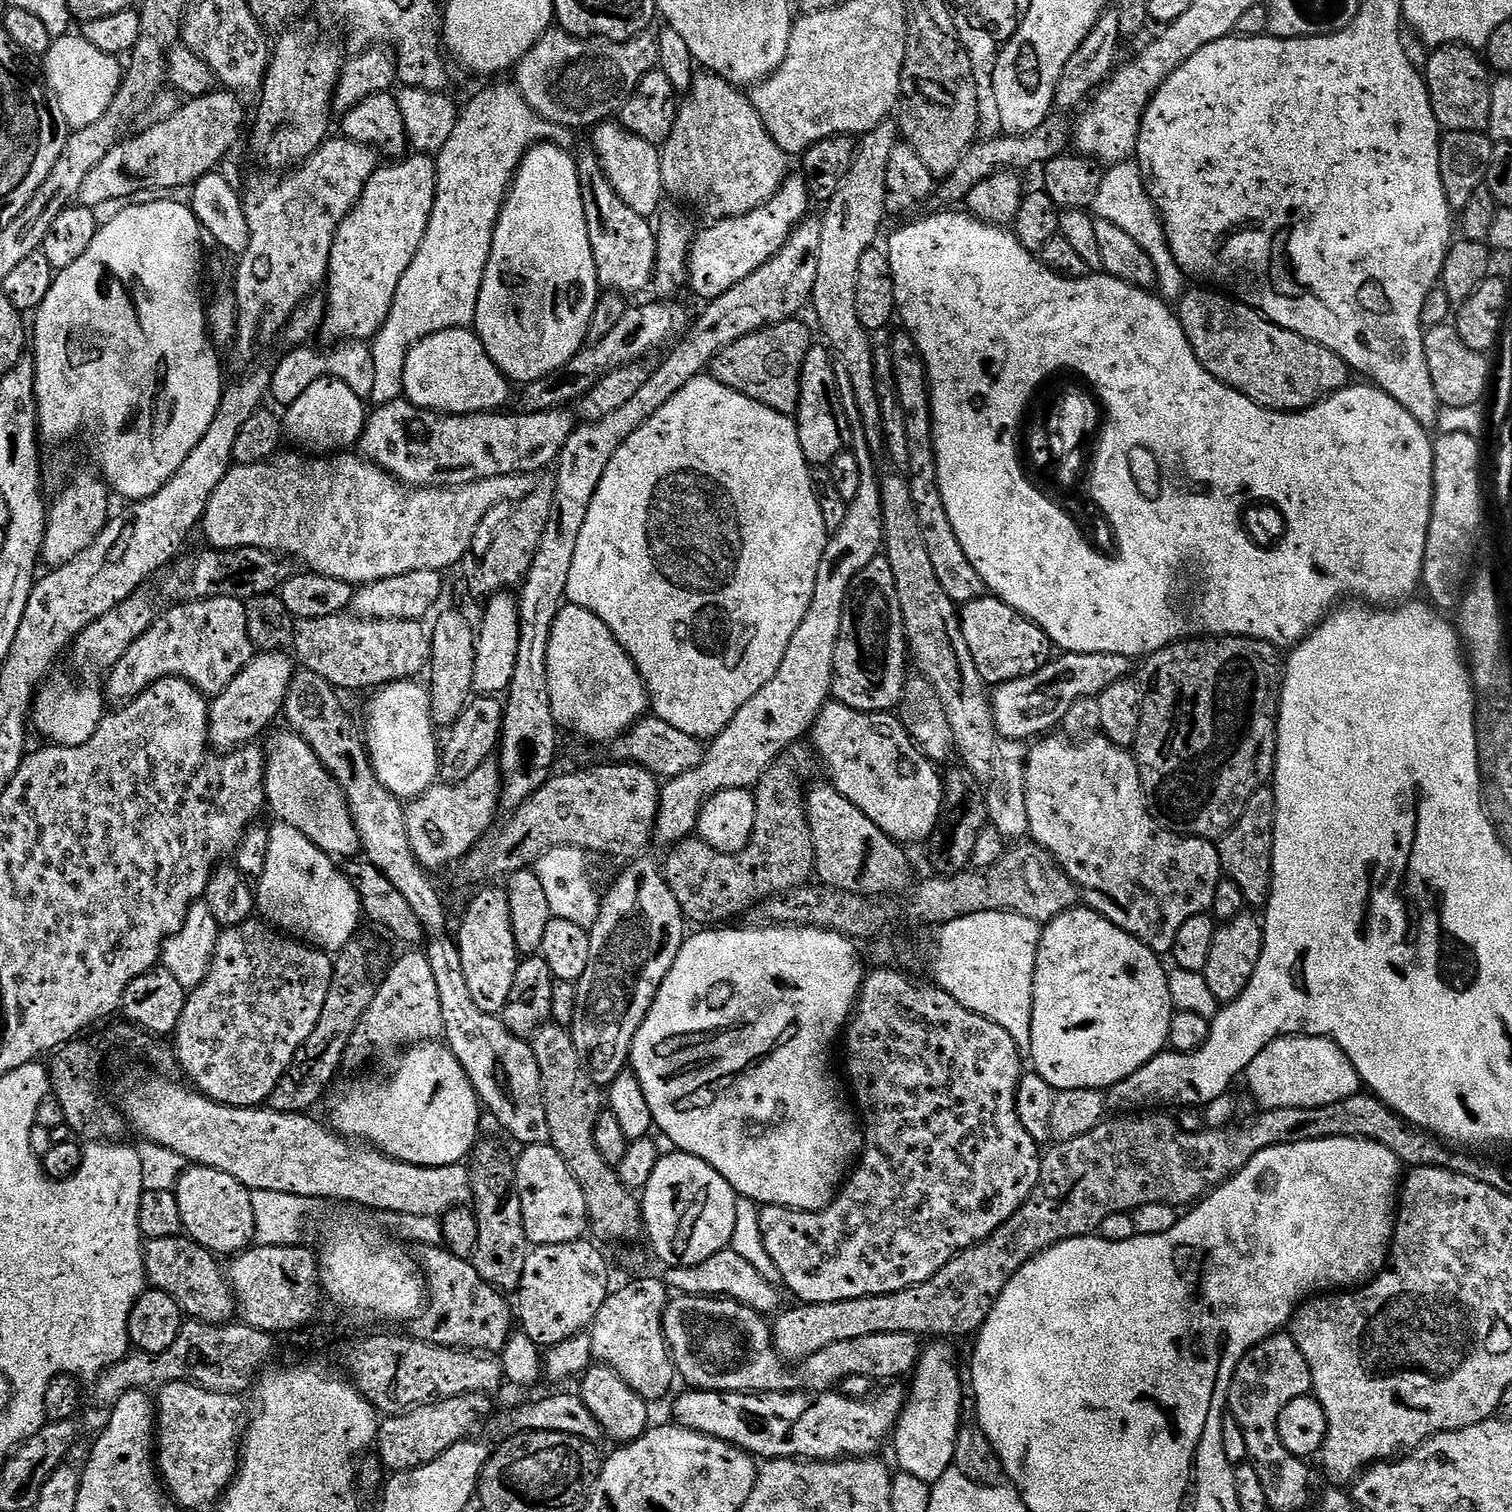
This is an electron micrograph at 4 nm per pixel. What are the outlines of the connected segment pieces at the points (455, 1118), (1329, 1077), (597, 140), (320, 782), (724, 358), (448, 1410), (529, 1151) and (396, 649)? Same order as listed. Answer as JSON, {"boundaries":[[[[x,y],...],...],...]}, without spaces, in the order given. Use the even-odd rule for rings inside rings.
{"boundaries":[[[[421,1042],[409,1047],[399,1059],[400,1058],[400,1065],[397,1066],[396,1073],[394,1073],[385,1084],[380,1080],[356,1080],[353,1084],[346,1085],[332,1100],[331,1127],[345,1138],[359,1138],[361,1141],[367,1142],[371,1147],[380,1149],[385,1156],[391,1156],[394,1160],[401,1160],[414,1166],[426,1166],[427,1168],[430,1166],[438,1166],[441,1168],[442,1166],[450,1166],[451,1164],[467,1161],[472,1149],[475,1148],[478,1143],[476,1131],[480,1128],[482,1105],[475,1092],[474,1086],[471,1084],[470,1078],[467,1077],[462,1066],[459,1064],[458,1058],[455,1057],[449,1047],[440,1042]]],[[[1281,1036],[1279,1040],[1270,1042],[1270,1046],[1266,1046],[1262,1054],[1254,1058],[1254,1062],[1250,1062],[1246,1079],[1253,1098],[1264,1110],[1330,1106],[1334,1102],[1342,1102],[1346,1098],[1357,1095],[1362,1088],[1358,1070],[1350,1062],[1350,1058],[1346,1058],[1346,1054],[1333,1040],[1327,1040],[1324,1036]]],[[[601,122],[591,129],[590,135],[591,151],[602,162],[604,173],[610,178],[618,198],[622,198],[622,202],[626,202],[634,214],[645,218],[655,217],[661,211],[660,199],[666,196],[662,182],[661,149],[646,142],[646,138],[638,138],[638,134],[626,130],[619,122]]],[[[287,734],[288,736],[276,736],[272,740],[272,749],[267,749],[264,762],[264,798],[267,807],[272,808],[277,821],[294,826],[294,830],[302,830],[314,846],[318,846],[333,858],[352,858],[361,851],[360,836],[351,818],[351,812],[347,806],[347,799],[343,790],[336,784],[322,762],[317,758],[311,746],[300,735]]],[[[793,318],[746,338],[720,351],[712,360],[710,374],[724,386],[746,394],[784,415],[793,415],[800,403],[801,370],[814,337],[801,319]]],[[[482,1392],[462,1394],[449,1400],[440,1400],[437,1404],[427,1404],[421,1408],[413,1408],[401,1416],[390,1416],[379,1421],[376,1429],[375,1451],[378,1459],[389,1473],[413,1472],[415,1468],[434,1462],[449,1444],[458,1444],[469,1435],[475,1424],[480,1424],[488,1415],[491,1417],[492,1404]]],[[[551,1143],[530,1145],[525,1147],[520,1157],[515,1157],[516,1189],[522,1202],[522,1222],[528,1235],[529,1245],[565,1244],[581,1239],[589,1231],[588,1211],[586,1210],[586,1194],[582,1194],[582,1186],[574,1178],[567,1162],[558,1154]]],[[[353,614],[297,619],[290,648],[301,669],[318,674],[337,690],[379,690],[386,684],[419,677],[416,675],[429,667],[432,641],[429,629],[423,626],[419,620],[362,620]]]]}

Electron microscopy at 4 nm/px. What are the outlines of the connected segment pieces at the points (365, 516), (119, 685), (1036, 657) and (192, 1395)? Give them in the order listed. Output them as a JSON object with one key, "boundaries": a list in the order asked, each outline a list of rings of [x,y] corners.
{"boundaries":[[[[277,454],[271,460],[264,460],[260,464],[236,464],[229,468],[226,478],[218,482],[218,490],[210,498],[210,502],[204,511],[202,532],[209,540],[211,547],[216,550],[230,548],[262,548],[265,552],[275,552],[291,558],[293,561],[301,560],[313,573],[326,575],[330,578],[341,579],[342,582],[355,586],[374,584],[386,578],[395,578],[399,575],[410,574],[411,571],[434,571],[443,573],[444,568],[452,568],[472,548],[472,539],[480,528],[480,523],[487,518],[488,512],[495,510],[499,504],[515,506],[528,497],[536,489],[537,477],[532,474],[519,476],[495,476],[485,480],[476,480],[473,484],[464,484],[460,488],[410,488],[407,484],[401,484],[388,472],[383,472],[378,465],[365,462],[359,455],[336,454],[331,458],[313,458],[311,455],[283,456]]],[[[210,598],[209,600],[193,600],[180,602],[168,613],[157,615],[155,622],[145,630],[142,638],[122,654],[122,658],[107,673],[108,688],[106,687],[106,700],[109,705],[123,706],[128,701],[142,694],[154,682],[176,678],[185,680],[194,685],[197,690],[203,692],[205,697],[215,698],[238,678],[238,674],[251,662],[254,655],[254,647],[250,634],[247,633],[247,610],[245,601],[234,598]]],[[[991,594],[963,605],[959,614],[966,646],[970,646],[970,658],[974,658],[978,674],[989,686],[1005,684],[1014,678],[1026,678],[1042,670],[1042,666],[1053,659],[1051,638],[1035,622],[1027,620],[1018,610],[1006,606]]],[[[184,1382],[159,1389],[156,1404],[158,1472],[163,1487],[181,1509],[215,1505],[236,1477],[238,1445],[242,1440],[240,1404],[236,1400],[239,1399],[227,1392],[211,1392],[198,1384]]]]}

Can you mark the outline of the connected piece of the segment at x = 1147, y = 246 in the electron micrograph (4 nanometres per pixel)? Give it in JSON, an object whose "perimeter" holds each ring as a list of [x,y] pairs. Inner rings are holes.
{"perimeter":[[[1127,160],[1111,165],[1105,171],[1102,186],[1099,187],[1098,197],[1095,198],[1092,210],[1099,219],[1112,222],[1144,248],[1155,266],[1156,286],[1161,297],[1170,302],[1179,301],[1186,290],[1186,285],[1184,285],[1186,277],[1169,250],[1164,224],[1160,220],[1160,214],[1152,196],[1148,192],[1147,181],[1141,174],[1139,164]]]}

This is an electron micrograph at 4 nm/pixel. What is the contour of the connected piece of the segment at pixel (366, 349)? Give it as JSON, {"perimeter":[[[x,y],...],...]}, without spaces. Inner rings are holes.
{"perimeter":[[[343,341],[335,345],[334,350],[328,352],[314,352],[310,346],[296,346],[288,350],[280,362],[271,369],[272,402],[291,406],[310,385],[322,378],[336,378],[344,382],[354,392],[355,396],[363,400],[371,399],[375,385],[375,365],[371,347],[365,341]]]}

